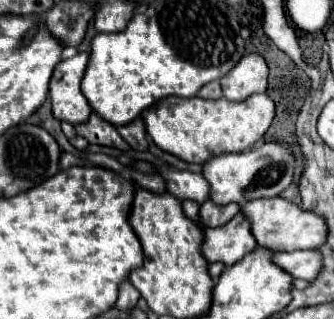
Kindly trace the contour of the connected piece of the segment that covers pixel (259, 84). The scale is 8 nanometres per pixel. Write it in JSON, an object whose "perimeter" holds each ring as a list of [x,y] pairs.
{"perimeter":[[[245,55],[223,79],[223,97],[229,101],[245,101],[253,93],[263,93],[267,89],[269,69],[261,55]]]}

